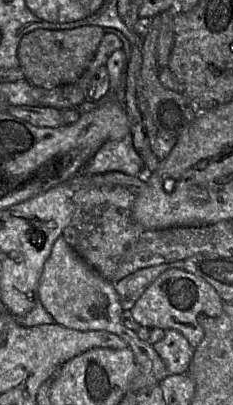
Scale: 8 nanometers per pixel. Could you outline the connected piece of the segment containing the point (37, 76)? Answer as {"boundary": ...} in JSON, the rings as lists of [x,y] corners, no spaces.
{"boundary":[[[85,25],[68,30],[37,29],[25,34],[18,46],[19,66],[35,87],[52,89],[77,81],[93,60],[104,35],[100,26]]]}

